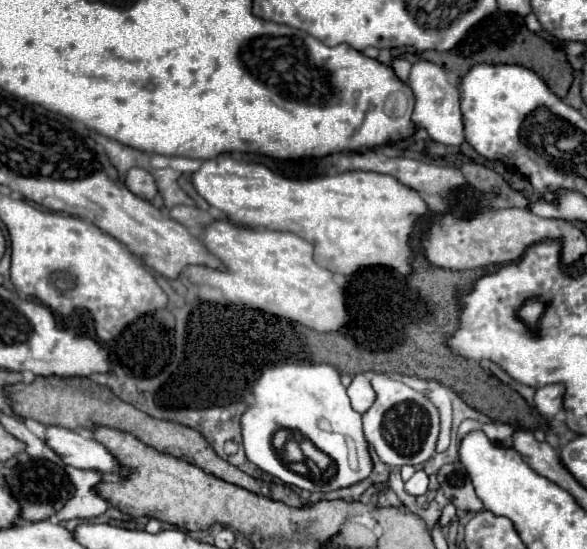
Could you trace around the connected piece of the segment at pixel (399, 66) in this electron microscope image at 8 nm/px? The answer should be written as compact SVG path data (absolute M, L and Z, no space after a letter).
M396 59L394 65L392 65L396 77L402 81L402 83L408 83L408 73L410 73L410 63L404 61L404 59Z

